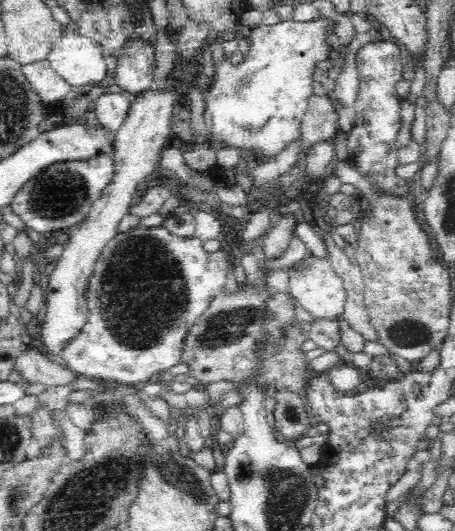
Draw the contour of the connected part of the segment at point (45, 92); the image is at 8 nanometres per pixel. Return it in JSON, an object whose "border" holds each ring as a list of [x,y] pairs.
{"border":[[[47,58],[23,65],[22,72],[32,85],[32,89],[40,94],[44,102],[50,102],[50,104],[62,100],[72,87],[68,82],[64,82],[64,77],[58,76]]]}

